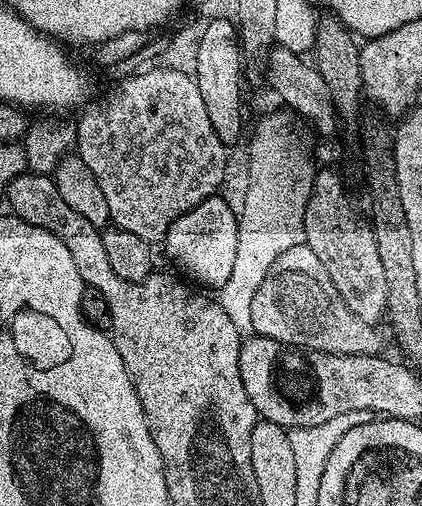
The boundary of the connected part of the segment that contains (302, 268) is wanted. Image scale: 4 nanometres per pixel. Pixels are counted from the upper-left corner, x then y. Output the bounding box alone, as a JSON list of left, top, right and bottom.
[251,243,385,356]

